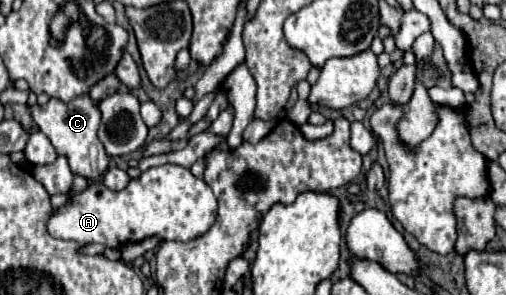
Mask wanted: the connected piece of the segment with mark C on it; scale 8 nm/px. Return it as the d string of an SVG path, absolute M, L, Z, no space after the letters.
M80 95L70 103L62 103L60 99L50 99L44 107L34 105L34 107L28 107L28 111L32 113L38 129L50 139L56 153L68 159L68 165L74 175L80 175L88 181L96 181L100 175L108 171L110 155L106 153L106 149L102 147L102 141L98 139L102 113L98 111L98 103L94 103L94 99L90 99L88 95Z

